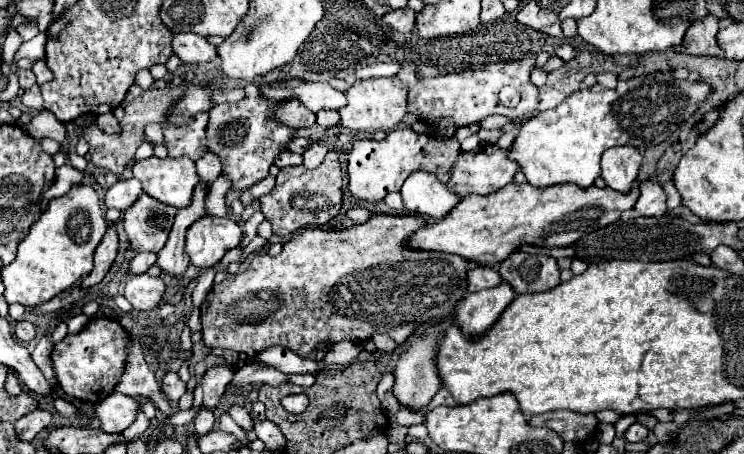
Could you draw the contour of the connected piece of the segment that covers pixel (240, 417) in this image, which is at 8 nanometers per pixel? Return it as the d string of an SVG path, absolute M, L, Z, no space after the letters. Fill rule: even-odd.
M233 405L228 409L228 414L243 430L253 430L254 424L252 418L244 407Z

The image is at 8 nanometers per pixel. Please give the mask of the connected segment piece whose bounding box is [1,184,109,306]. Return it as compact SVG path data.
M75 184L65 196L49 200L47 210L31 226L29 234L19 242L17 258L1 270L5 300L9 304L39 306L73 286L79 278L91 272L93 252L105 236L107 228L109 224L103 218L93 186Z

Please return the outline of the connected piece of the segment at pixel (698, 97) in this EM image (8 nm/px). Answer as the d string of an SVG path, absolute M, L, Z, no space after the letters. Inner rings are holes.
M669 72L619 80L615 90L595 84L591 88L577 90L567 96L563 104L523 122L507 156L519 164L531 186L545 188L573 182L587 188L601 174L599 160L603 150L621 144L637 148L663 142L681 122L695 114L707 94L709 88L701 82L677 82Z

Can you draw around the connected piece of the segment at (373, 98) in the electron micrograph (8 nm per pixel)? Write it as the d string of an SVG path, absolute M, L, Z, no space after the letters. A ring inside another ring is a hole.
M397 76L393 78L369 78L357 80L347 92L347 106L339 110L341 126L347 130L361 130L361 132L389 132L393 130L405 116L407 106L407 88L401 84Z

